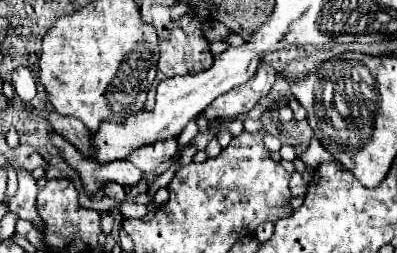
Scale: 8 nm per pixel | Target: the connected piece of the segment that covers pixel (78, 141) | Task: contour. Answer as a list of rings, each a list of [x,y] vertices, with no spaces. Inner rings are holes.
[[[52,110],[52,112],[48,112],[48,124],[58,134],[62,134],[70,144],[74,144],[86,158],[94,156],[94,148],[90,144],[90,132],[80,120],[70,118],[70,116],[62,116]]]

